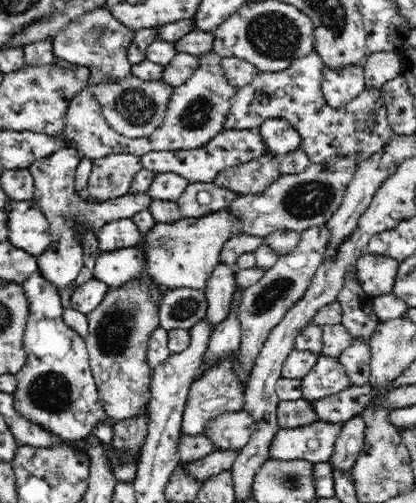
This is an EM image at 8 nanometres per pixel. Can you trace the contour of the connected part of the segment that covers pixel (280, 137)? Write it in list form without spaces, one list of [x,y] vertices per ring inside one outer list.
[[[274,117],[258,126],[259,134],[271,156],[301,149],[301,136],[285,118]]]

